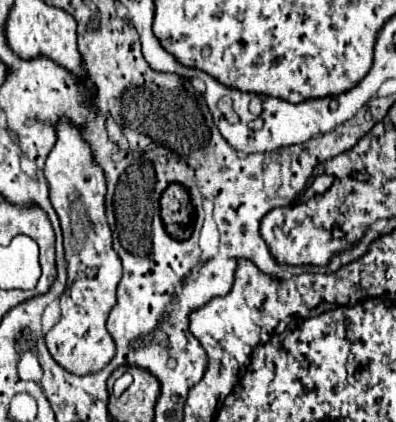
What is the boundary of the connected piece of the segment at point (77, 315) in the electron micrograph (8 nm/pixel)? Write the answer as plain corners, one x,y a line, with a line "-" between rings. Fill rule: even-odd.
60,119
58,141
50,151
44,177
50,187
50,201
60,217
64,235
64,255
68,263
68,289
60,297
62,317
46,333
46,347
56,363
74,375
102,371
116,355
114,339
106,331
106,317
116,303
116,287
122,277
122,265
112,249
112,231
106,223
104,173
92,163
92,151
82,141
78,129

